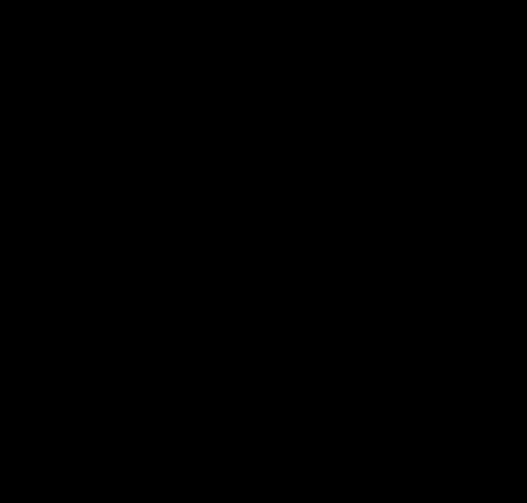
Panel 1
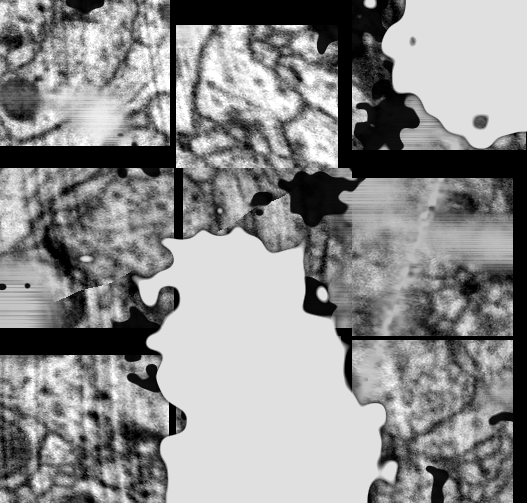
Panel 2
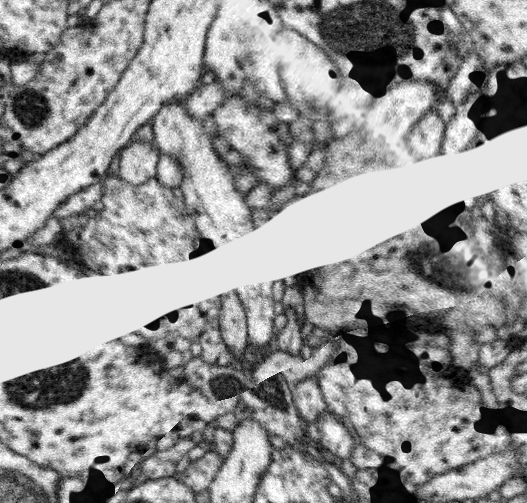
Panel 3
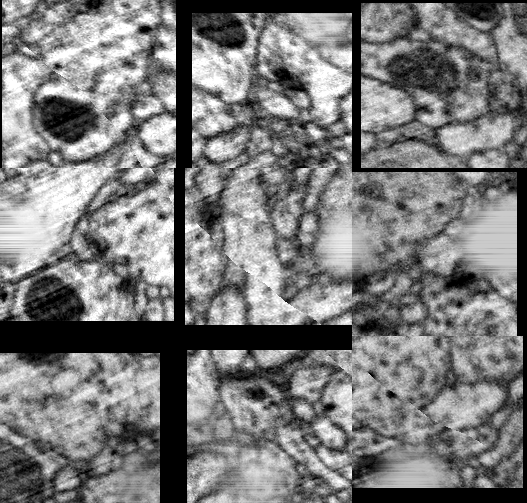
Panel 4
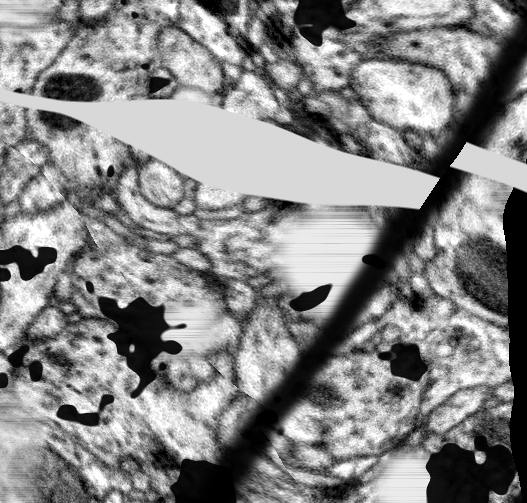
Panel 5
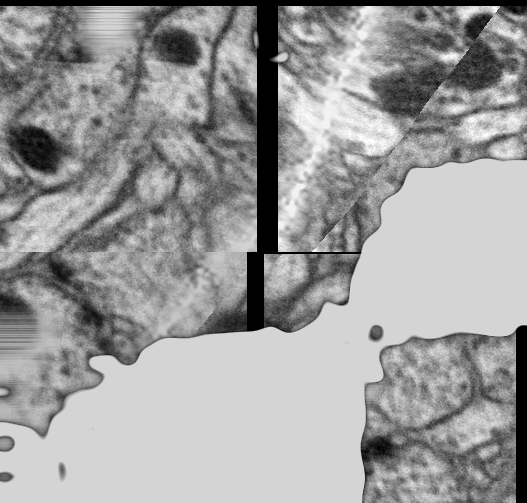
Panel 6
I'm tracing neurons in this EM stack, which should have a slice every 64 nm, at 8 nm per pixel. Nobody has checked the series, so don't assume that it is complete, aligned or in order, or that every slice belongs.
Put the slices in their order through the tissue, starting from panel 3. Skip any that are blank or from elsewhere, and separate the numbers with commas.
3, 2, 6, 4, 5

